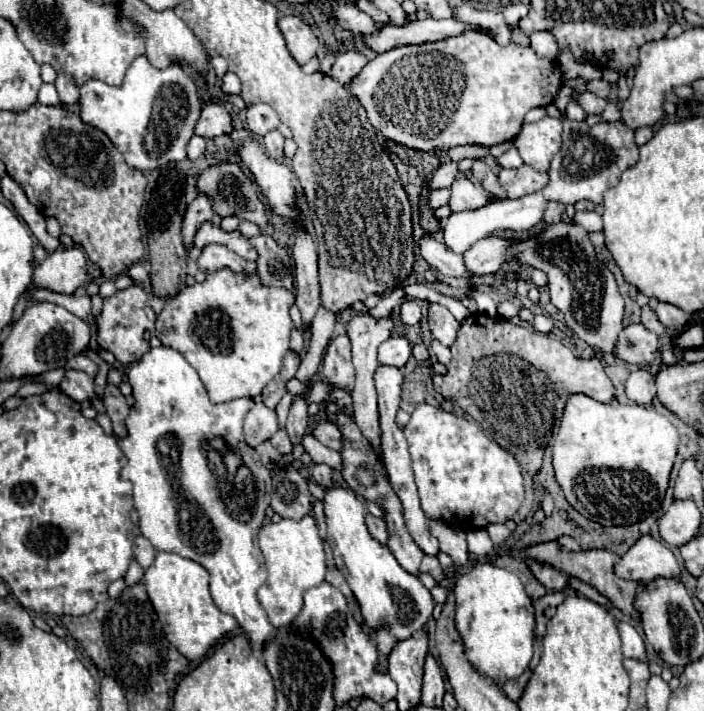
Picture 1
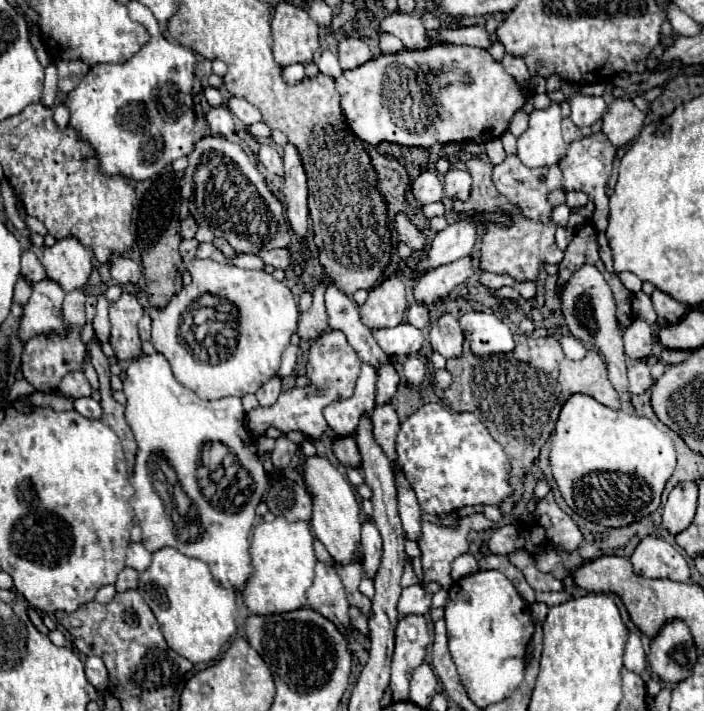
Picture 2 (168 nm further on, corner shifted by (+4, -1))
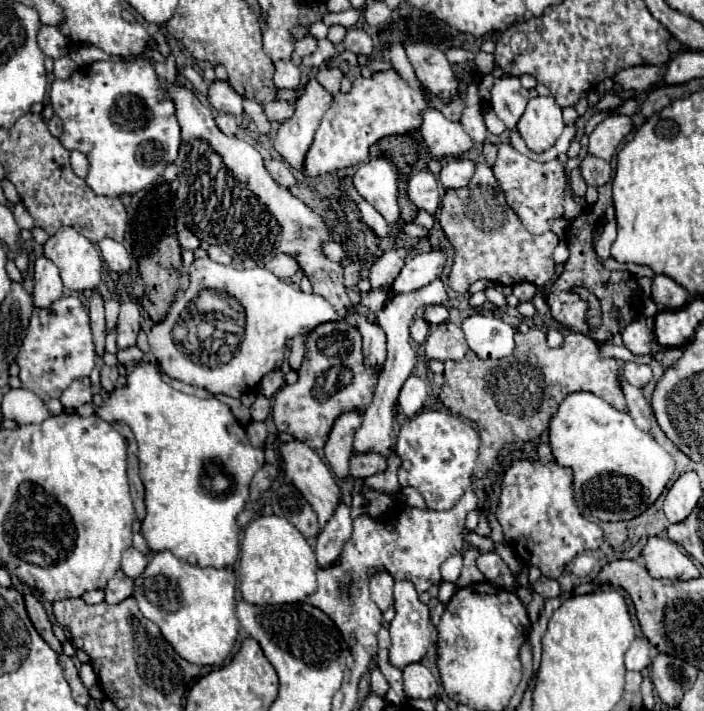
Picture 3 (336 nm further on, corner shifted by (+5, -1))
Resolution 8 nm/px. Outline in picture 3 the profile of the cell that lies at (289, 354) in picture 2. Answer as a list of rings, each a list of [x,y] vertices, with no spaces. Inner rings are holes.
[[[274,370],[274,372],[268,372],[268,376],[264,376],[264,380],[260,380],[258,392],[264,394],[266,398],[272,398],[282,386],[284,386],[284,372]]]

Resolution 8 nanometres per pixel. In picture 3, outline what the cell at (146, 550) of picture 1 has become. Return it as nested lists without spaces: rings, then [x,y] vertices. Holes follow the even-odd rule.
[[[130,546],[128,550],[124,550],[124,554],[122,554],[122,572],[126,576],[130,576],[130,578],[140,576],[140,572],[144,572],[146,564],[148,564],[146,554],[142,554],[140,550],[136,550],[134,546]]]

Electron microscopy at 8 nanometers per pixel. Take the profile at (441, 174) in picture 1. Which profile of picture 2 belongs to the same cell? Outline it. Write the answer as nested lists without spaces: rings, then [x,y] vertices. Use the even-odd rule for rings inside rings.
[[[423,170],[411,184],[411,192],[415,200],[423,206],[429,202],[439,202],[443,198],[443,184],[435,172]]]

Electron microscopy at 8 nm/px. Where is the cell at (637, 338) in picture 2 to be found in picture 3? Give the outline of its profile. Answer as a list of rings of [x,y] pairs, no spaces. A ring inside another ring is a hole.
[[[640,316],[632,324],[628,324],[628,328],[624,328],[624,332],[622,332],[622,340],[624,340],[624,346],[632,354],[650,354],[652,334],[646,326],[646,318]]]

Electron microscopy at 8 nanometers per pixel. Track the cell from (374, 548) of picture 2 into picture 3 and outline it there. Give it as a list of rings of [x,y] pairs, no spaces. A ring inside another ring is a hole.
[[[374,572],[372,580],[370,580],[370,596],[372,600],[378,604],[378,608],[384,612],[388,606],[392,606],[394,602],[394,580],[388,572]]]

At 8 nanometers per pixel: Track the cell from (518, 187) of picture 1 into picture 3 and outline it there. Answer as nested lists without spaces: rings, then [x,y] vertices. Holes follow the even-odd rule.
[[[510,144],[498,146],[498,160],[492,166],[492,172],[506,196],[508,206],[520,216],[520,222],[532,234],[544,234],[552,228],[552,222],[562,216],[562,198],[564,198],[564,166],[558,158],[550,162],[536,162],[520,152],[516,152]]]

